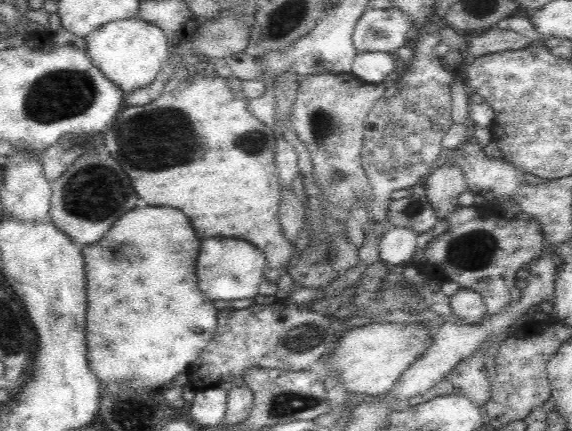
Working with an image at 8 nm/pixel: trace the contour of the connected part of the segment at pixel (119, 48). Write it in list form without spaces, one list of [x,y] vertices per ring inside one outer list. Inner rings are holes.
[[[135,17],[106,23],[94,29],[86,40],[86,52],[91,64],[123,89],[123,95],[153,83],[163,64],[172,57],[165,32],[160,27]]]

